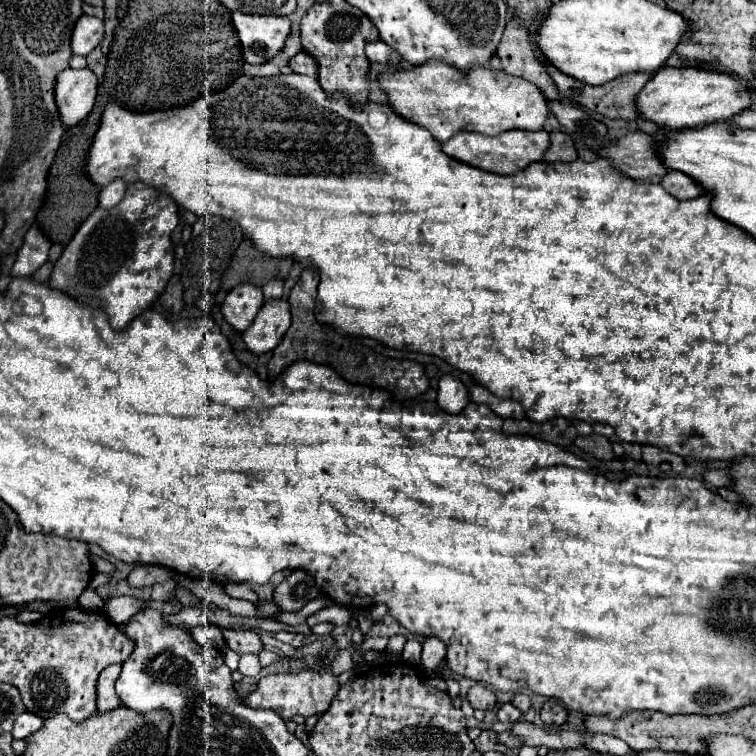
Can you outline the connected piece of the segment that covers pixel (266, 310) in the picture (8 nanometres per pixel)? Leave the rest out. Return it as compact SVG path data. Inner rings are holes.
M269 299L259 309L251 327L243 333L243 341L253 353L273 351L289 329L289 323L291 315L287 299Z

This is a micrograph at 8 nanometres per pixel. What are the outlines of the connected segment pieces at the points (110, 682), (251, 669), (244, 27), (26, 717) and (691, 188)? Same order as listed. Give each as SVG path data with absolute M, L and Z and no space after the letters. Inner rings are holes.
M115 663L99 675L99 679L97 679L97 711L99 713L117 709L121 705L121 701L115 693L115 681L117 681L119 673L121 673L121 663Z
M241 655L241 661L239 661L239 671L241 671L243 675L249 675L249 677L259 675L261 665L259 665L257 655Z
M235 11L233 25L243 47L243 57L251 65L263 65L273 59L285 47L291 33L289 19L273 15L245 15Z
M25 711L23 715L17 717L17 721L13 725L13 737L15 739L27 739L35 731L39 731L41 725L43 725L43 719L39 715L31 715L29 711Z
M669 171L669 175L661 179L661 187L675 199L693 199L703 191L699 183L681 171Z

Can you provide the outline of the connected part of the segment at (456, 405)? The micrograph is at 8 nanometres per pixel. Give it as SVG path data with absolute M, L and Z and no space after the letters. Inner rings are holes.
M445 375L439 381L437 405L447 413L459 413L469 403L467 387L453 375Z

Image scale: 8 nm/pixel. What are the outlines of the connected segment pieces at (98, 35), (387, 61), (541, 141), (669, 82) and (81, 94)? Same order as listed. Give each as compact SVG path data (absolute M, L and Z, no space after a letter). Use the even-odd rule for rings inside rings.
M83 15L73 29L73 39L71 39L73 53L89 55L95 47L101 45L103 33L105 33L105 27L103 27L103 21L99 17Z
M375 41L375 43L369 43L365 47L365 55L371 63L381 63L381 65L393 65L393 67L399 67L403 65L399 55L389 47L385 45L383 41Z
M505 131L495 137L485 137L479 133L459 133L459 135L451 137L447 143L443 143L443 151L449 157L463 161L471 167L499 173L499 175L513 175L513 173L525 169L529 163L541 161L549 145L551 145L551 137L547 131L535 131L535 133L531 133L531 131Z
M663 67L649 79L643 93L637 95L635 105L641 119L653 121L667 131L683 131L703 127L711 121L727 121L735 113L747 109L751 97L747 87L737 83L731 75L693 67Z
M65 69L57 75L55 99L65 125L73 127L83 121L97 97L97 77L91 69Z

